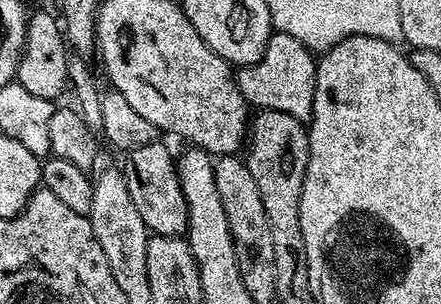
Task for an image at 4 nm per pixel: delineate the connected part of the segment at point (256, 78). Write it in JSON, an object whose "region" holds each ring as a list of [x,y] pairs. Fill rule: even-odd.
{"region":[[[274,31],[271,32],[262,58],[255,65],[239,68],[236,80],[240,95],[244,95],[247,106],[255,110],[284,111],[284,115],[292,115],[292,119],[300,119],[306,123],[312,115],[317,70],[318,61],[311,50],[292,39],[292,35]]]}

